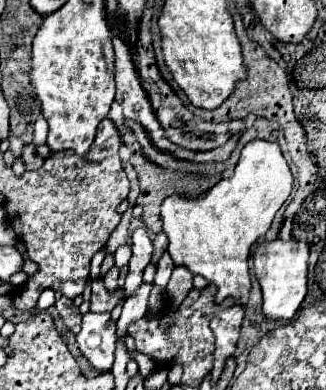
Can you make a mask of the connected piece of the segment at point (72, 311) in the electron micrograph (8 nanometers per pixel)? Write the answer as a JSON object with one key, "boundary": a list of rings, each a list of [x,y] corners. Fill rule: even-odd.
{"boundary":[[[57,294],[57,302],[55,302],[55,308],[61,316],[61,320],[65,322],[65,326],[77,334],[81,330],[81,314],[79,314],[79,308],[73,304],[73,300],[65,298],[63,294]]]}

